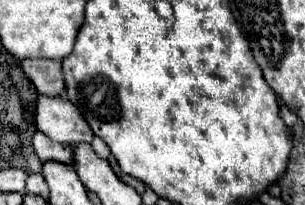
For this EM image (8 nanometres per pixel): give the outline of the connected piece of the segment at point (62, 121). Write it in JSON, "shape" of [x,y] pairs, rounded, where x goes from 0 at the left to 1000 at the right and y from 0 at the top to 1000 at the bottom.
{"shape":[[[121,468],[115,615],[167,683],[233,712],[259,693],[298,693],[305,673],[305,644],[259,527],[200,468]]]}

